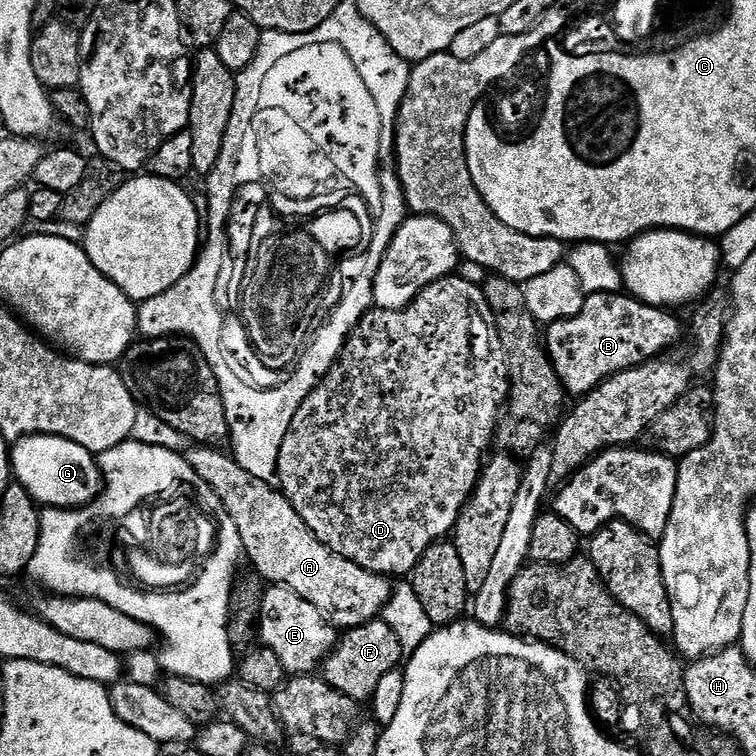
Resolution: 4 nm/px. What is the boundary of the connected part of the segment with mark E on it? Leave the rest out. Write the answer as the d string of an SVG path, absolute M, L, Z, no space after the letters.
M272 586L265 591L260 622L258 625L258 640L263 647L274 650L282 662L285 673L293 676L306 676L315 673L336 647L337 629L332 627L318 610L306 598L294 594L294 590Z

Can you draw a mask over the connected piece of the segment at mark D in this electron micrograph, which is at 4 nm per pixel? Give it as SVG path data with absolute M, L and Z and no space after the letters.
M455 274L444 276L423 288L402 310L373 307L358 321L344 343L336 364L324 375L320 385L300 403L298 414L294 414L294 422L290 422L290 430L286 430L286 438L282 438L276 471L278 487L290 506L298 510L302 522L306 522L312 533L334 554L379 576L407 577L414 566L418 566L418 558L422 558L432 544L445 539L455 529L466 502L476 488L480 469L484 467L490 452L488 447L493 447L496 426L500 423L502 409L507 402L508 363L498 338L496 318L486 302L483 287L470 285Z

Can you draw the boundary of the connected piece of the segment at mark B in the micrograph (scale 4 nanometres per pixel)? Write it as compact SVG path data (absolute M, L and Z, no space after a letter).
M607 292L606 294L585 295L582 310L574 314L574 318L559 320L546 328L546 347L548 357L556 367L558 378L564 383L565 393L579 398L593 392L598 385L615 372L633 368L644 364L648 360L655 360L663 356L680 340L680 320L671 316L671 311L655 304L644 304L636 297L627 294Z

